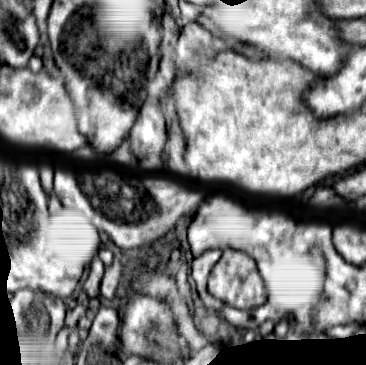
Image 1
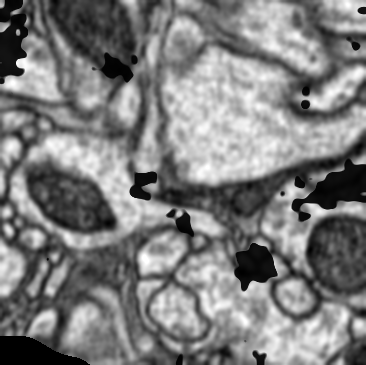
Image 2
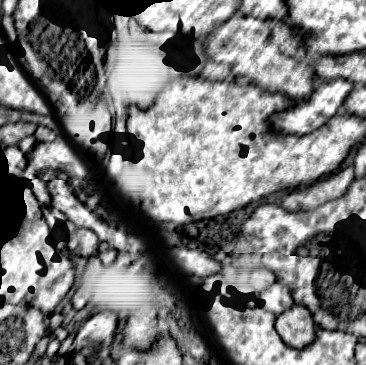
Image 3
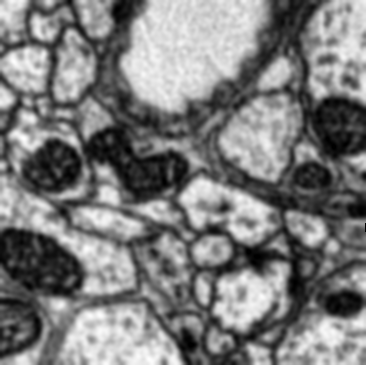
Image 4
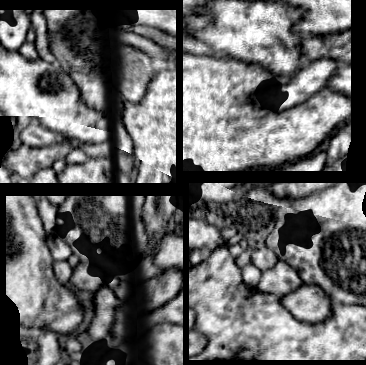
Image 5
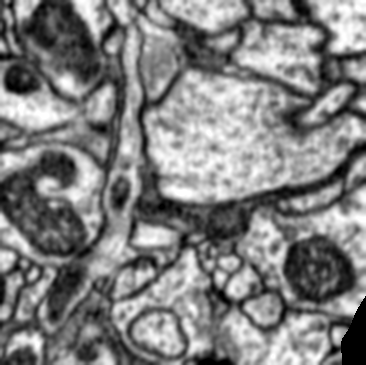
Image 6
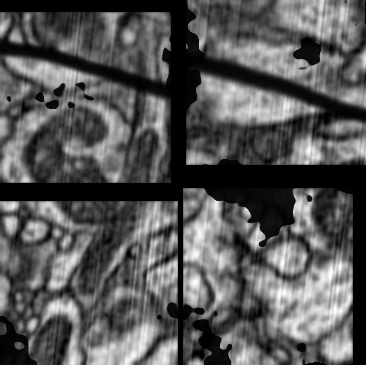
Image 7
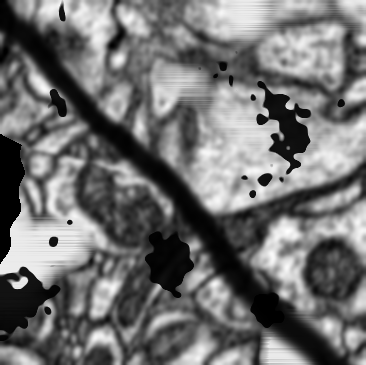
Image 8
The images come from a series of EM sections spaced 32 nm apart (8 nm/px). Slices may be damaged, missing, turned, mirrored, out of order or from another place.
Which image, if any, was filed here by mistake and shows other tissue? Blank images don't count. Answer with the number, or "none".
4

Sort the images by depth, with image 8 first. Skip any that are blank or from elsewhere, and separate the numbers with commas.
8, 7, 6, 5, 3, 2, 1

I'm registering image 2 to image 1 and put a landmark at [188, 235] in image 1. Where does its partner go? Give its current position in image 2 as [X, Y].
[136, 255]

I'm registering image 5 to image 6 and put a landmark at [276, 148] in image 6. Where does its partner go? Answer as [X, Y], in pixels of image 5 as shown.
[243, 128]

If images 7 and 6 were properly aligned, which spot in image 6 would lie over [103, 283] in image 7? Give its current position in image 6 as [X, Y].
[69, 315]

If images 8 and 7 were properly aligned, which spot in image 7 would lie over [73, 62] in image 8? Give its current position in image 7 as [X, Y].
[85, 35]

